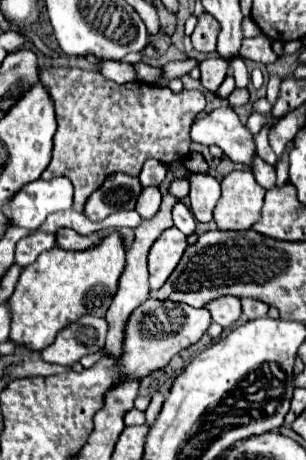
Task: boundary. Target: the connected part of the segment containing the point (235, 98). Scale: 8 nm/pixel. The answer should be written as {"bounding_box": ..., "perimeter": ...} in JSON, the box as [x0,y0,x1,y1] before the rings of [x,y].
{"bounding_box":[228,88,250,108],"perimeter":[[[235,88],[234,91],[228,97],[229,106],[234,108],[236,106],[244,105],[248,102],[248,98],[250,98],[250,95],[246,88]]]}

